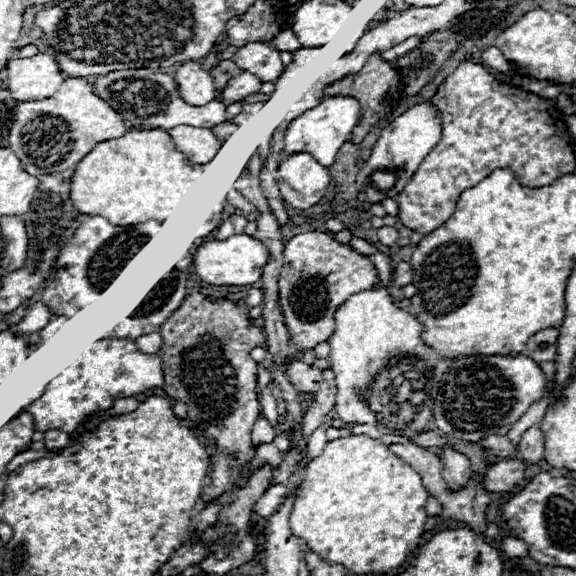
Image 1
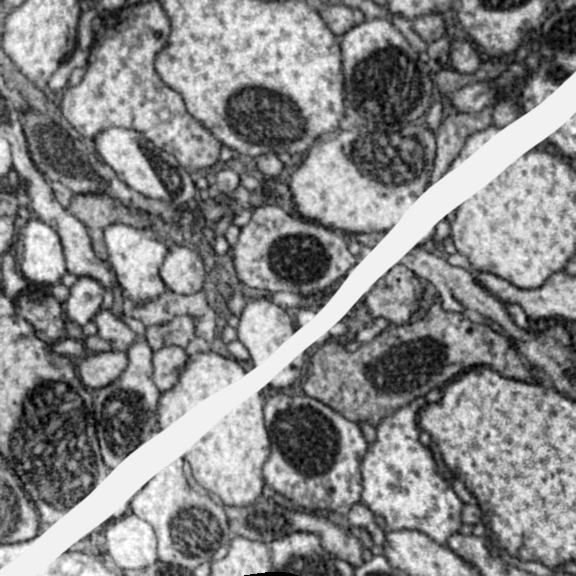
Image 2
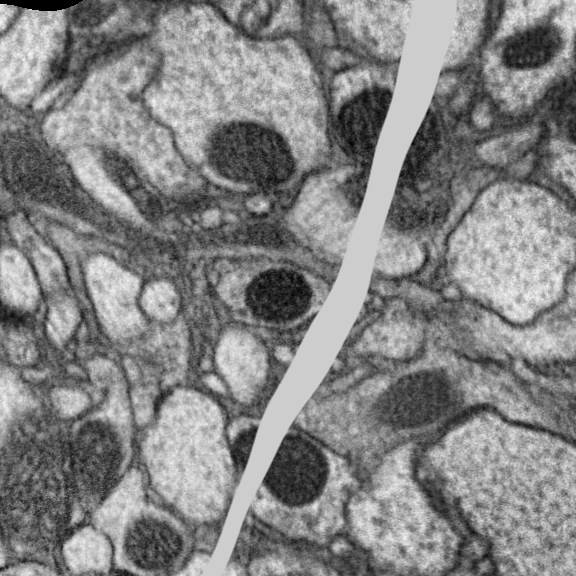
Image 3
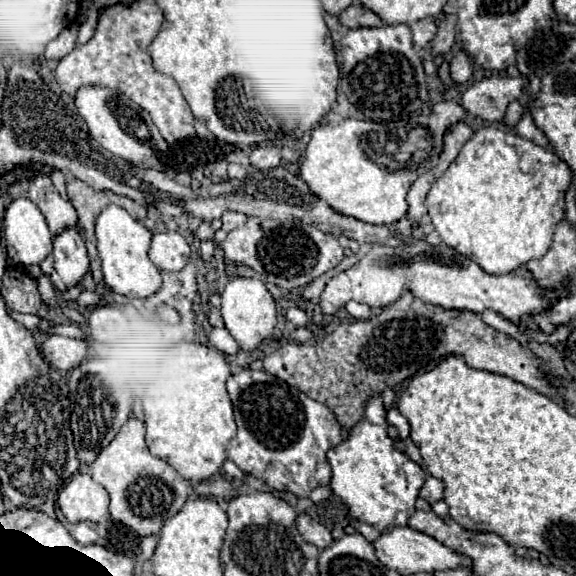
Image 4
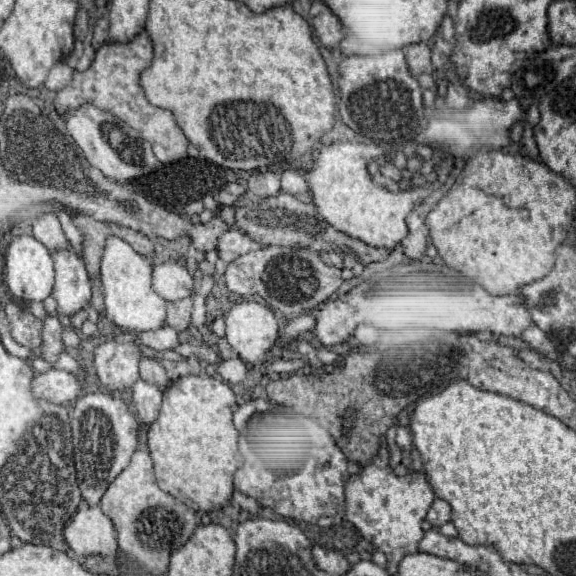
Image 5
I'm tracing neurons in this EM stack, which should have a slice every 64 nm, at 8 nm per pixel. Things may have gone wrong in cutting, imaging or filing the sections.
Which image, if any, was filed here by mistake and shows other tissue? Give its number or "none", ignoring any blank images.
none

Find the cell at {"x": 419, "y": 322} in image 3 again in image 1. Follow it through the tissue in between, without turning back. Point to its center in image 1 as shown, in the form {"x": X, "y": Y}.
{"x": 306, "y": 379}

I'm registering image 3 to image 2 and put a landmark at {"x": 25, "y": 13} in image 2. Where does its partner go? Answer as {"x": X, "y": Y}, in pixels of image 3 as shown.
{"x": 13, "y": 38}

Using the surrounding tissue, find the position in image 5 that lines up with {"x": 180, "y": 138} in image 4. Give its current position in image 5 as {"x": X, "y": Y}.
{"x": 179, "y": 168}

